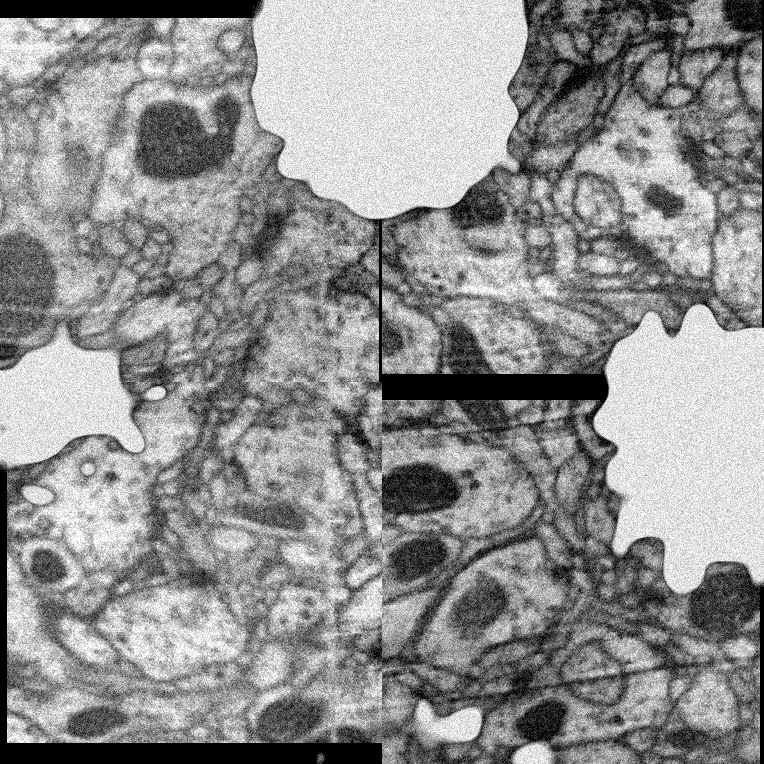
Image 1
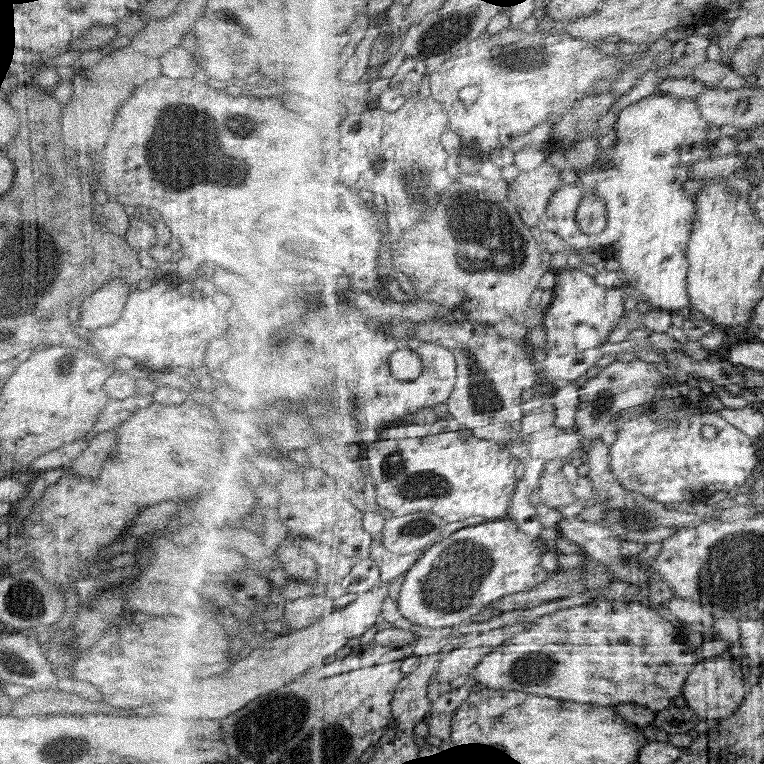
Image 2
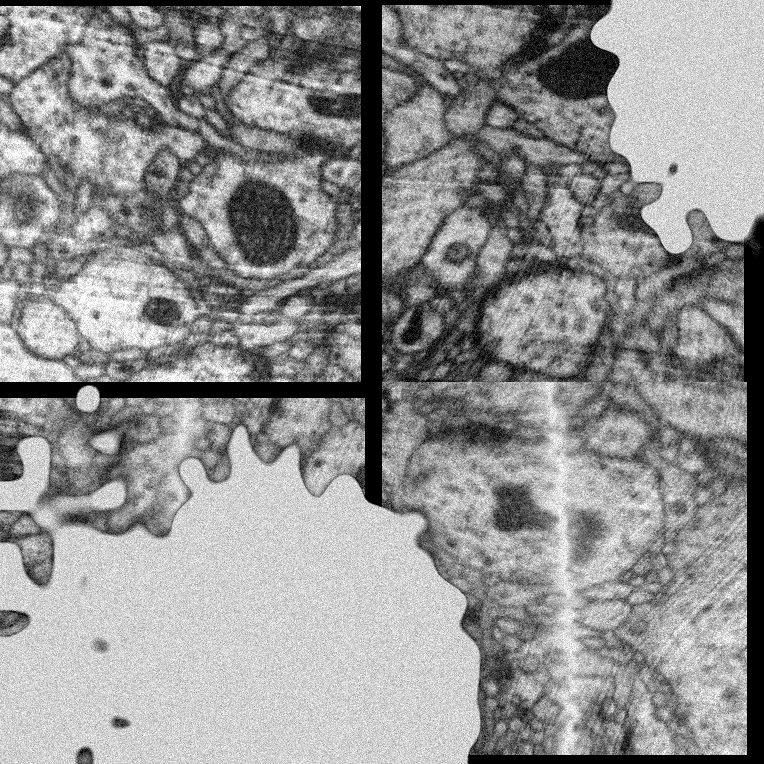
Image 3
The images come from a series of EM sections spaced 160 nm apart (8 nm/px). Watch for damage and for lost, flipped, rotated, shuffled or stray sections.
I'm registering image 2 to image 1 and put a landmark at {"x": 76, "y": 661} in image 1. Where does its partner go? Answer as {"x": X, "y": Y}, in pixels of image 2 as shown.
{"x": 41, "y": 694}

